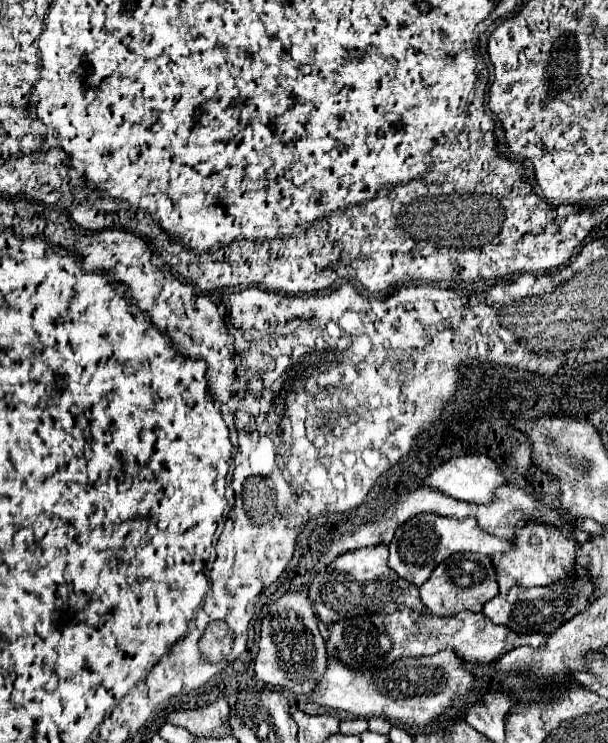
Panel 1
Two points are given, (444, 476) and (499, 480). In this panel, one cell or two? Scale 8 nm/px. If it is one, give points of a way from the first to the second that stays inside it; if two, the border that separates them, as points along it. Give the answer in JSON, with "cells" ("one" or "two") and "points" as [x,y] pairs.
{"cells":"one","points":[[470,483]]}

